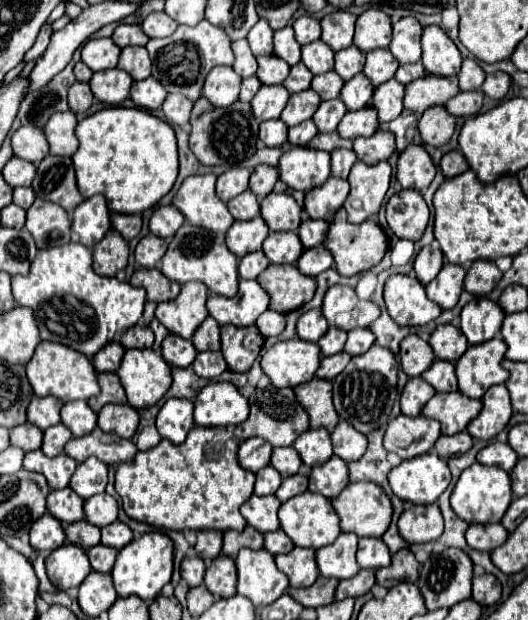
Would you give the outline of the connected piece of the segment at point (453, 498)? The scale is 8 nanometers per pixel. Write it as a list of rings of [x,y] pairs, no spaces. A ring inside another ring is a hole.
[[[474,463],[474,465],[470,465],[470,469],[462,471],[462,475],[450,495],[450,505],[452,505],[454,513],[460,519],[464,519],[466,523],[498,523],[502,519],[502,515],[506,513],[510,501],[512,501],[510,475],[502,469],[484,467],[480,463]]]

